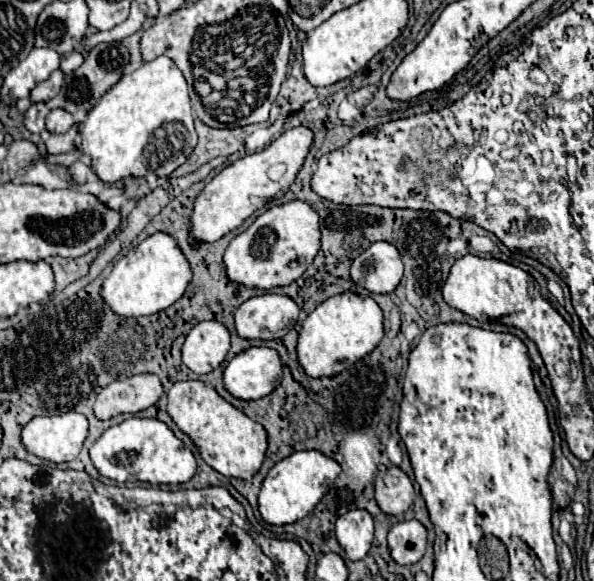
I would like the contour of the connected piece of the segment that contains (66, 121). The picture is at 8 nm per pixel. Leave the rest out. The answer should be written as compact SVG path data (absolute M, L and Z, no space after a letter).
M52 109L46 117L46 129L50 133L66 133L74 125L74 117L64 109Z

